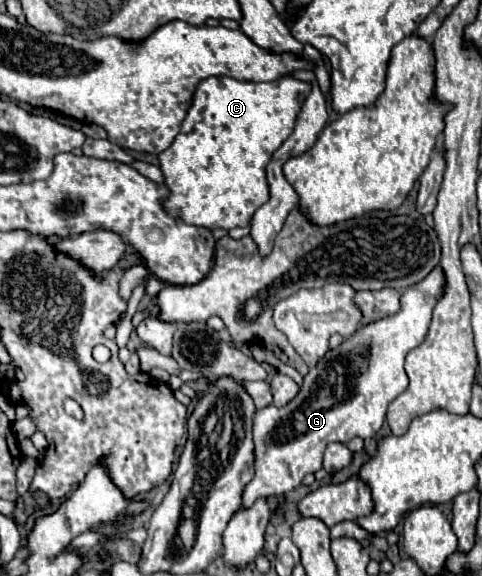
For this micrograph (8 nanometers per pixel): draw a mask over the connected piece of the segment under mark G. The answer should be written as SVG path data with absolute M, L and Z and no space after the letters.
M435 268L425 280L421 280L415 288L407 288L401 294L401 310L393 316L381 318L377 322L371 322L363 328L359 328L351 338L347 338L337 350L327 352L321 362L309 370L309 374L303 380L301 392L283 408L277 406L267 406L263 410L257 410L255 422L253 422L253 440L255 440L255 478L245 486L243 492L243 508L253 506L253 502L261 496L271 498L271 496L281 496L287 494L289 490L297 488L301 480L317 472L321 468L323 452L327 444L331 442L343 442L347 444L351 438L373 438L387 414L387 406L407 388L409 380L403 370L403 362L409 350L419 346L427 334L429 322L431 322L431 312L437 302L437 298L443 292L443 272L441 268Z

